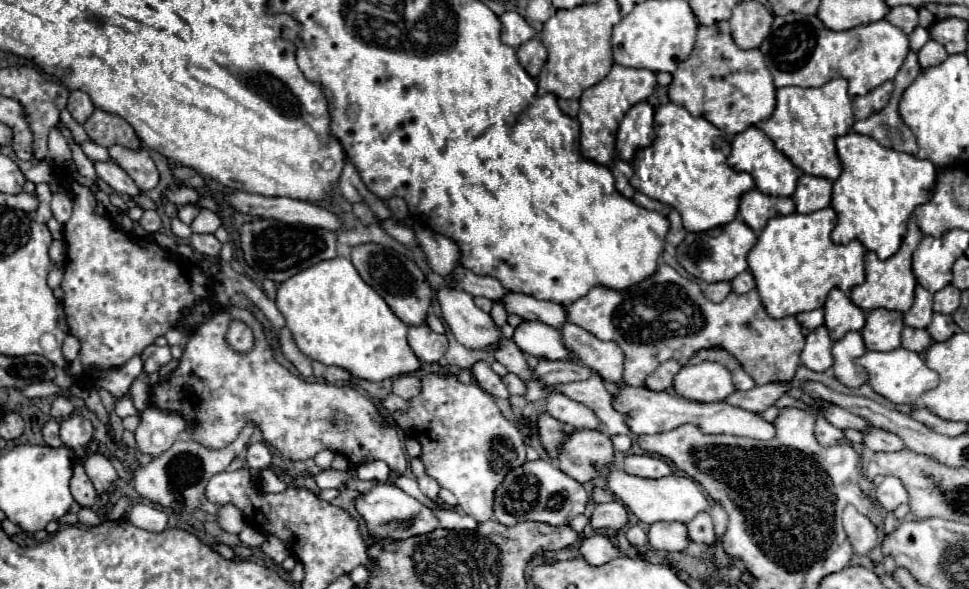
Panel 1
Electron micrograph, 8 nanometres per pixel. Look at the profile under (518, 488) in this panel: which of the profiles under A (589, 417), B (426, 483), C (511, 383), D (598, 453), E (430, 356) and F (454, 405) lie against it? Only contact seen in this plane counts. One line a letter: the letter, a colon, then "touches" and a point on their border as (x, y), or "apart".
A: apart
B: apart
C: apart
D: touches (569, 475)
E: apart
F: touches (501, 483)

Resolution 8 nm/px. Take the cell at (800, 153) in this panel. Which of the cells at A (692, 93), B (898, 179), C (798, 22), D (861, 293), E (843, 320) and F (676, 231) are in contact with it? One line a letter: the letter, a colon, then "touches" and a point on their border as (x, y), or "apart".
A: touches (773, 110)
B: touches (837, 153)
C: touches (821, 85)
D: apart
E: apart
F: apart

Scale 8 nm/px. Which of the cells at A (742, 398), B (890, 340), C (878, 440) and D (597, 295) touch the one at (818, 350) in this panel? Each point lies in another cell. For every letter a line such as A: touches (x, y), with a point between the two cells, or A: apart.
A: apart
B: apart
C: apart
D: touches (801, 351)

